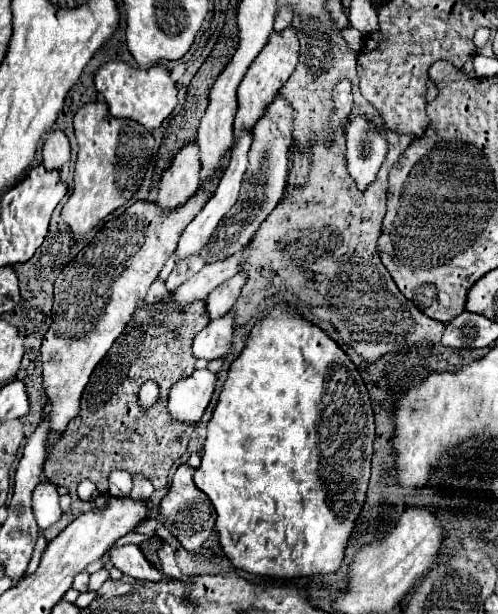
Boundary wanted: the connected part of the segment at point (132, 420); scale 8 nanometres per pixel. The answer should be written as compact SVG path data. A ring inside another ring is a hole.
M195 302L179 312L175 312L175 308L163 308L159 312L155 306L141 306L139 312L133 314L125 332L113 342L111 350L93 370L81 396L81 412L67 424L63 436L53 444L51 454L47 456L47 482L69 488L73 498L71 508L63 512L61 520L43 530L47 540L55 538L83 512L95 508L95 498L83 502L77 496L77 484L85 478L97 484L97 496L107 494L109 474L113 470L141 474L155 490L163 490L167 486L169 470L187 452L187 442L191 438L191 426L177 424L169 418L167 396L177 380L195 370L191 344L195 334L207 324L209 320L205 316L203 302ZM145 380L155 380L161 392L159 400L143 412L137 406L137 392Z

